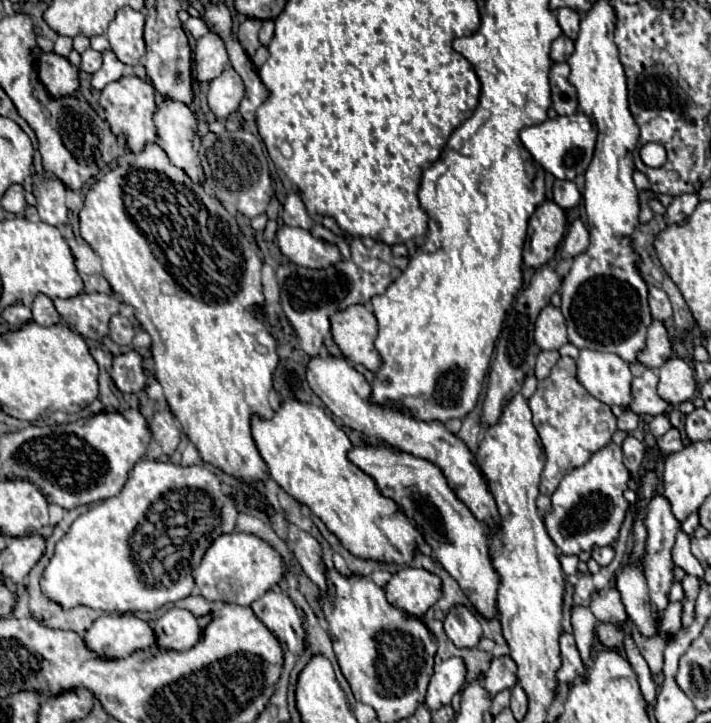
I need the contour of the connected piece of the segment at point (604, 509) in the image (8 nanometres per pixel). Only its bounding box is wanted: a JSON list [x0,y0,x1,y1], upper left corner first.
[544,443,630,555]

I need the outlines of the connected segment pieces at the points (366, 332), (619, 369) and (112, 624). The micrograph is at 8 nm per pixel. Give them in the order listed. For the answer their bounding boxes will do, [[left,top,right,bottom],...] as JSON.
[[332,305,382,373],[576,349,632,405],[84,615,156,657]]

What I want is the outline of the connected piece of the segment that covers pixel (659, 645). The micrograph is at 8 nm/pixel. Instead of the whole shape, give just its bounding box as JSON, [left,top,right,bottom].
[626,621,666,675]

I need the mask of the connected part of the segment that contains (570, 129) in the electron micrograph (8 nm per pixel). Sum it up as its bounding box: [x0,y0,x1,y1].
[520,111,598,181]

